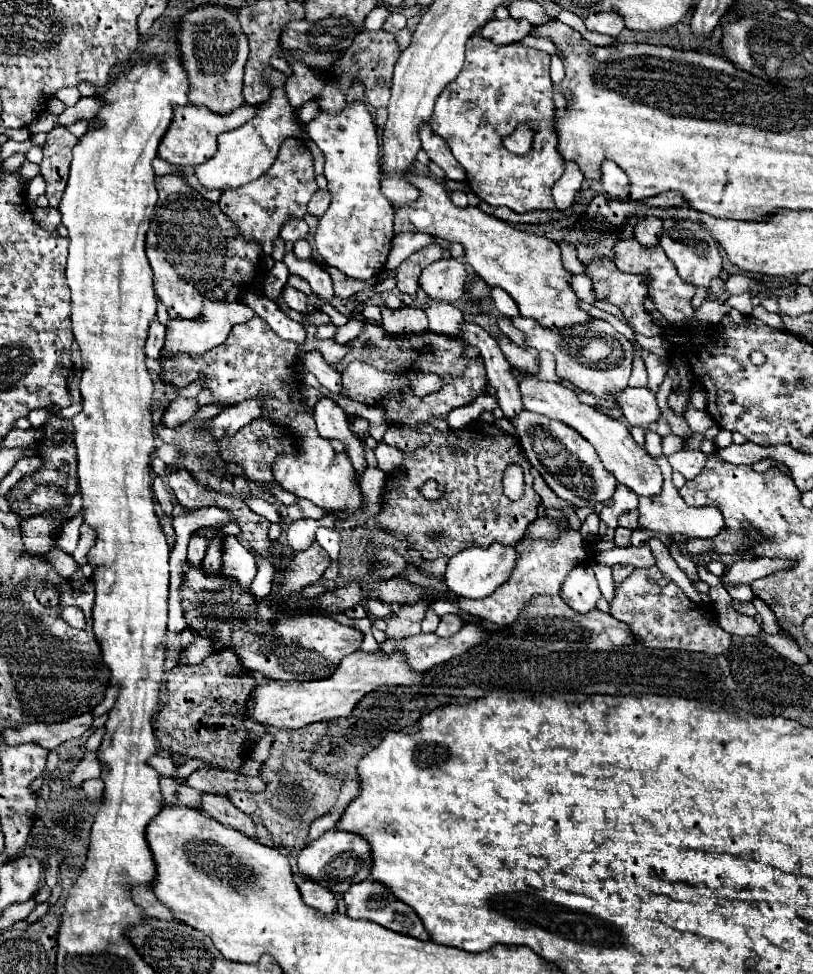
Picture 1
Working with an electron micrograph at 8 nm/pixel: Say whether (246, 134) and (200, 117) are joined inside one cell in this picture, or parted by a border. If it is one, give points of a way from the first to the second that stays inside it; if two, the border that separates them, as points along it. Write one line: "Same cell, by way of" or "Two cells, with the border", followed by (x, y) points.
Two cells, with the border (196, 167), (208, 162), (216, 154), (218, 149), (217, 139), (220, 134), (234, 128), (239, 128), (242, 124), (254, 119), (257, 107)

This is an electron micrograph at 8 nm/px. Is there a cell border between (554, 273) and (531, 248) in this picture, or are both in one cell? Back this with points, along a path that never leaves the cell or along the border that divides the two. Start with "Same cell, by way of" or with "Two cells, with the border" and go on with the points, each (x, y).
Same cell, by way of (542, 259)

